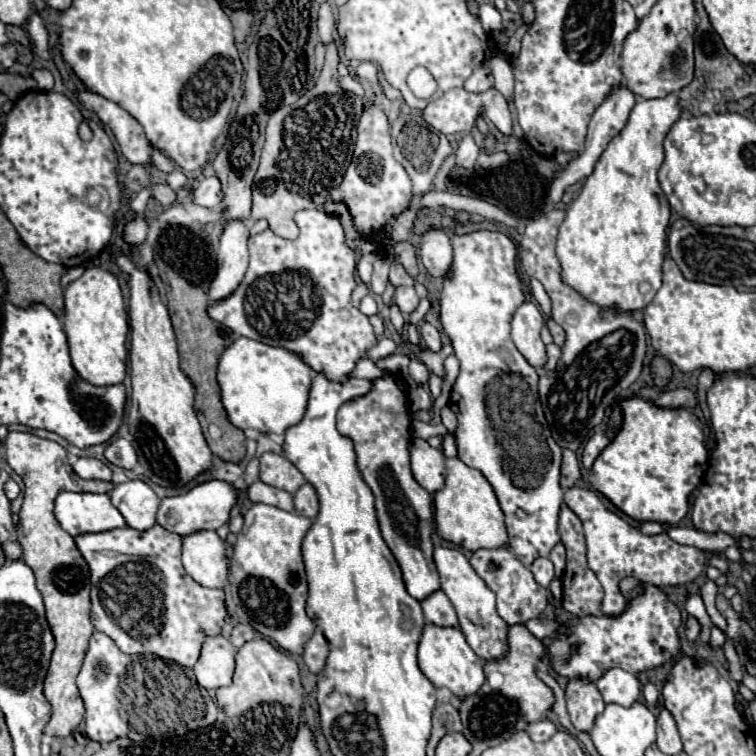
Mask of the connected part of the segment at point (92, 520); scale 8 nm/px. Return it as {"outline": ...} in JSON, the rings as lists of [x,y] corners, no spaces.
{"outline":[[[62,491],[56,497],[54,515],[60,527],[74,535],[98,533],[124,527],[122,513],[110,503],[106,493],[70,493]]]}

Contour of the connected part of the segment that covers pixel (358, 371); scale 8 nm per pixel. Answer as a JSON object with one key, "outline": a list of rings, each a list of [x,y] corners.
{"outline":[[[360,359],[360,361],[356,361],[356,367],[350,371],[350,377],[358,377],[358,379],[374,379],[374,377],[380,377],[382,373],[386,373],[386,371],[382,371],[382,369],[378,369],[376,365],[374,365],[374,361],[370,361],[370,359]]]}

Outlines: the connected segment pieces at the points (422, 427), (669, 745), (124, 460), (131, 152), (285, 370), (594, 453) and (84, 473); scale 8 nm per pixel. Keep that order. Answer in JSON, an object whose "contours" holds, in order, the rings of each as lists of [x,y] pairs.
{"contours":[[[[418,419],[412,421],[412,437],[418,437],[418,439],[428,439],[432,435],[442,435],[448,434],[446,427],[440,423],[439,425],[430,425],[430,423],[422,423]]],[[[660,707],[660,711],[658,711],[658,739],[656,739],[656,745],[666,755],[676,755],[676,753],[682,751],[682,741],[680,741],[678,729],[676,729],[676,721],[666,707]]],[[[114,439],[106,451],[104,451],[104,457],[112,463],[112,465],[118,465],[122,469],[132,469],[136,465],[136,453],[134,453],[134,447],[128,439]]],[[[74,91],[74,97],[84,105],[86,111],[94,113],[96,119],[110,127],[124,157],[134,165],[146,165],[150,163],[150,151],[152,145],[148,143],[142,127],[134,117],[130,117],[124,109],[120,109],[116,103],[104,99],[102,95],[96,95],[92,91]]],[[[238,337],[218,363],[222,405],[230,423],[238,429],[252,427],[260,433],[284,433],[302,419],[310,383],[312,371],[300,357],[294,357],[288,349],[270,347],[248,337]]],[[[602,433],[592,435],[590,441],[588,441],[586,447],[584,447],[584,453],[582,453],[582,465],[584,465],[586,469],[590,469],[592,463],[596,461],[596,457],[608,447],[608,443],[610,443],[610,441],[608,441],[606,435],[602,435]]],[[[80,457],[72,465],[72,469],[82,479],[102,479],[102,481],[108,481],[112,477],[112,471],[108,469],[108,465],[104,465],[100,459],[92,459],[92,457]]]]}

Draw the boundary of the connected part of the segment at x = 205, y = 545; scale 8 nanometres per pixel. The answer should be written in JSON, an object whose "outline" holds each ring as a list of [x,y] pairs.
{"outline":[[[196,531],[182,537],[182,563],[200,585],[222,589],[228,581],[226,545],[216,531]]]}

